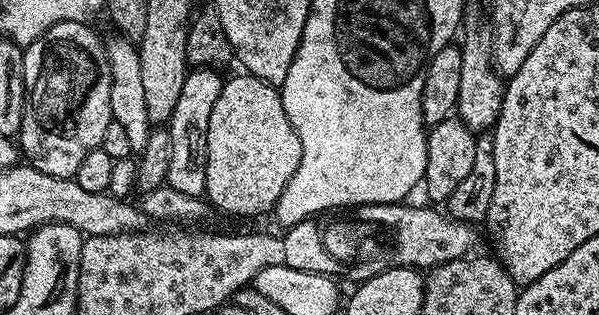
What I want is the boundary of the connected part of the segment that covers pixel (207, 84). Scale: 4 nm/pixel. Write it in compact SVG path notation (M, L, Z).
M195 67L187 70L184 90L180 92L180 102L172 109L168 130L172 137L172 161L168 165L166 183L180 193L206 194L206 166L208 165L208 117L212 117L212 105L220 97L224 82L217 70L208 67Z

